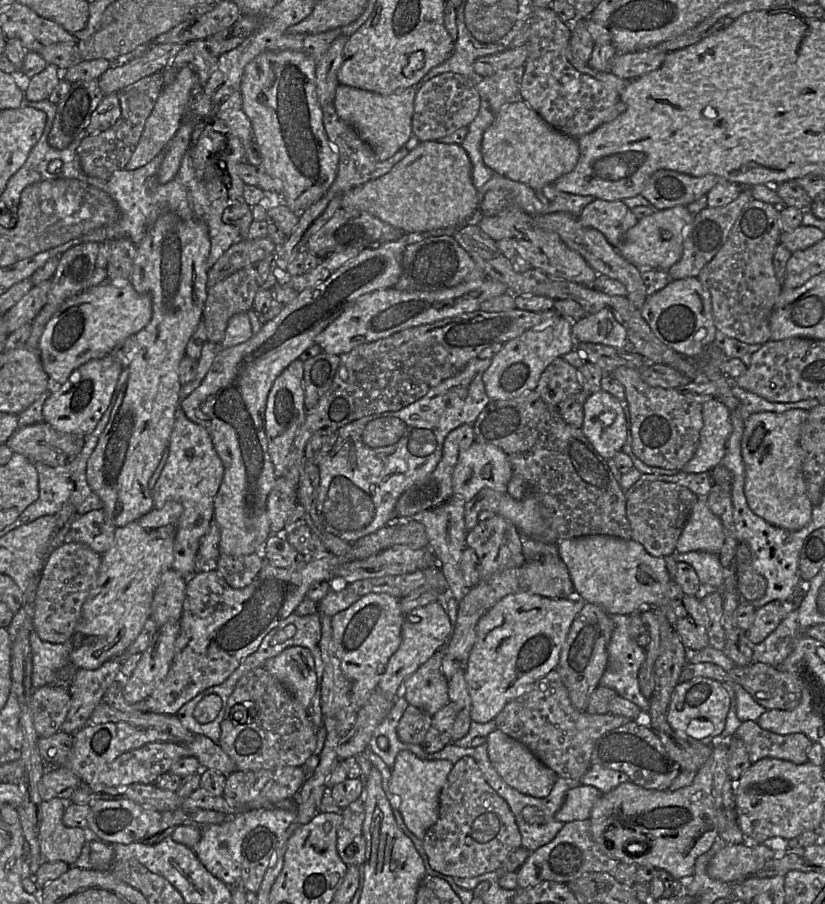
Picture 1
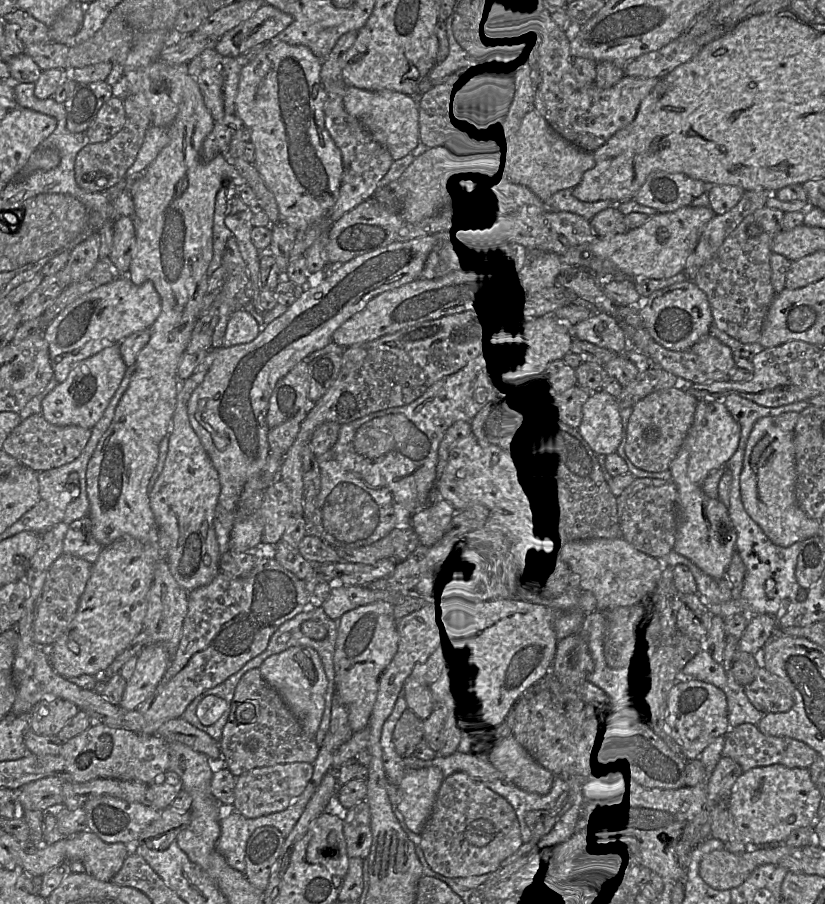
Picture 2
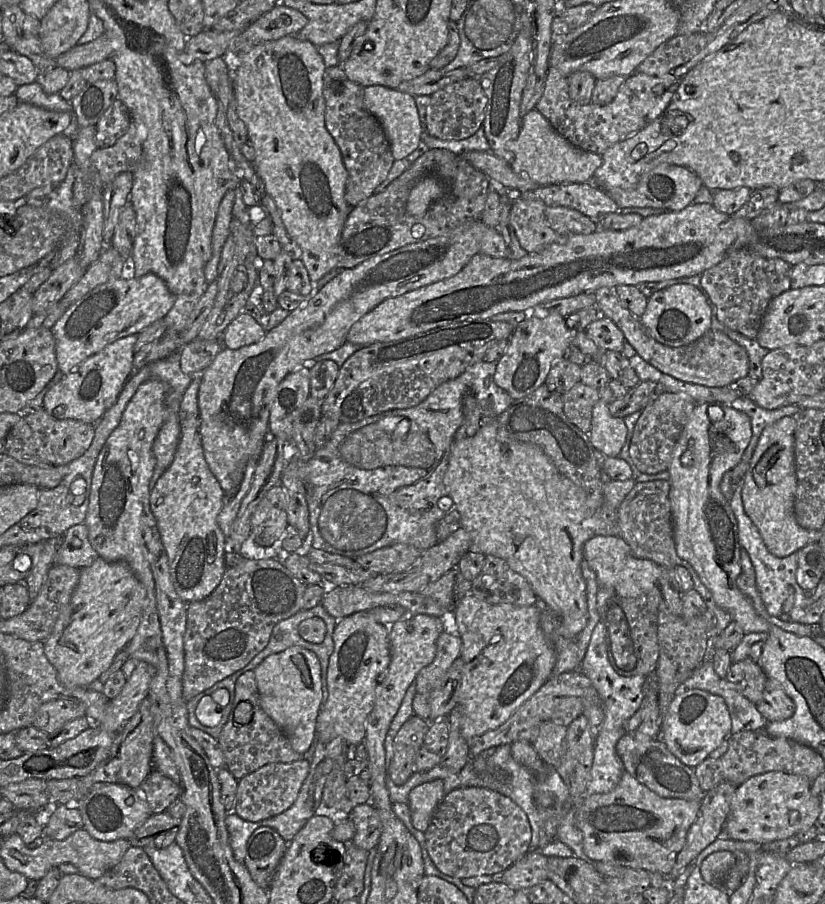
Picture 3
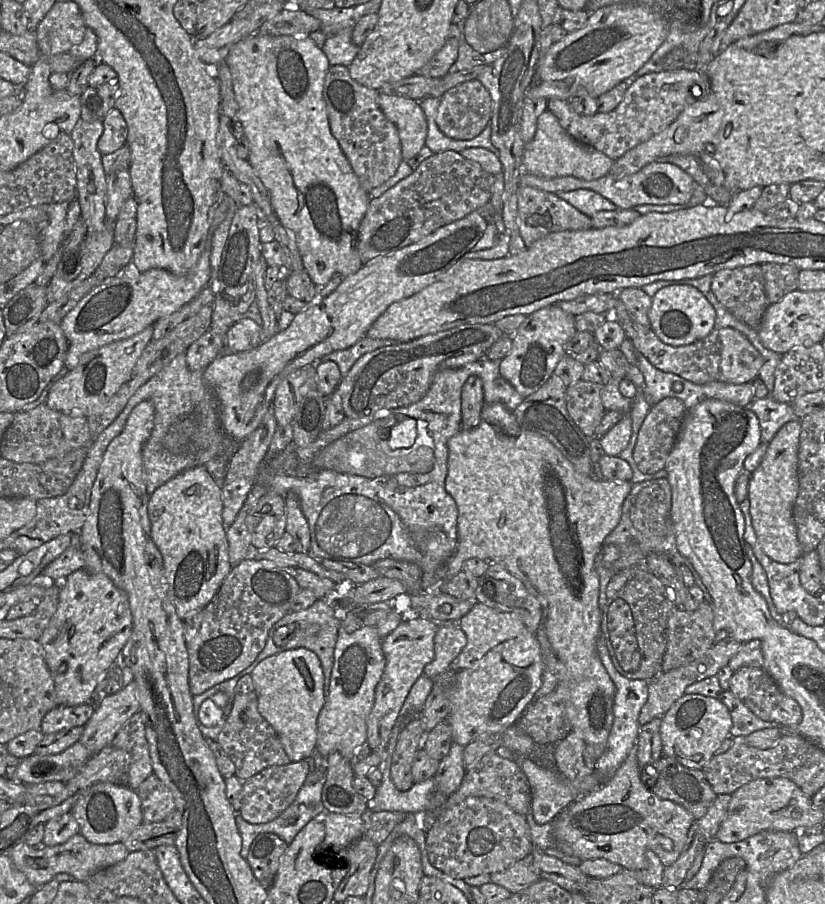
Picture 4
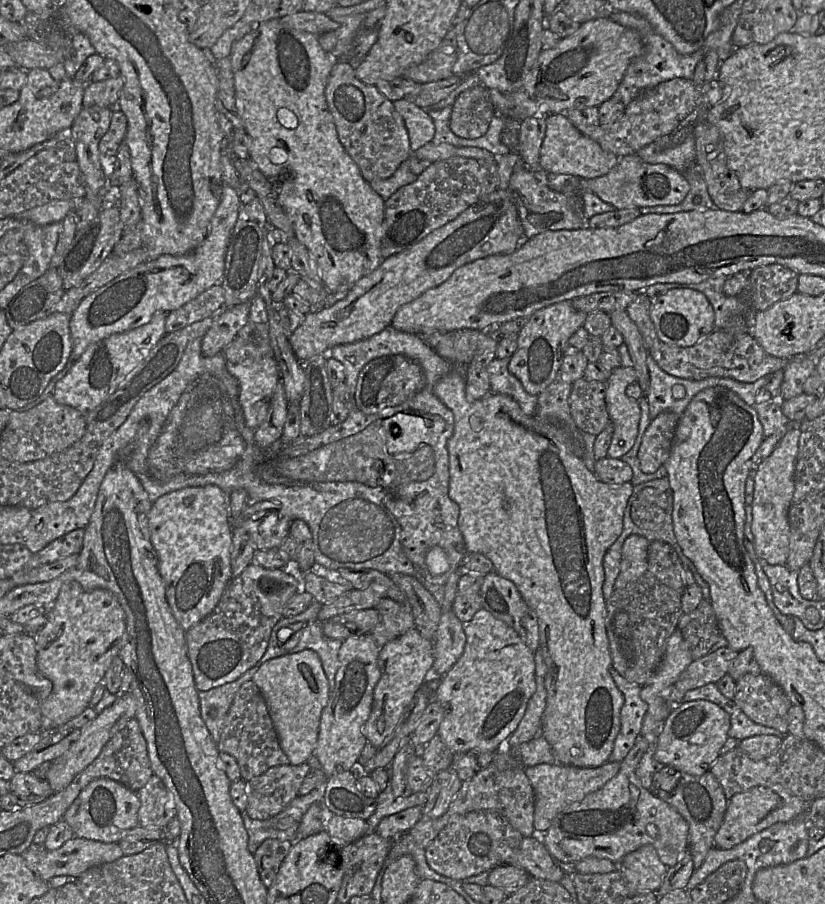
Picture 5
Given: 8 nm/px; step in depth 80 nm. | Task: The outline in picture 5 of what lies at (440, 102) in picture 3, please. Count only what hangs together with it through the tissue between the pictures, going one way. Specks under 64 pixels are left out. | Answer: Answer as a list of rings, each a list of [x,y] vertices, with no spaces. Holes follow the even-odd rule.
[[[482,84],[462,92],[451,107],[449,127],[461,138],[482,137],[495,115],[489,90]]]

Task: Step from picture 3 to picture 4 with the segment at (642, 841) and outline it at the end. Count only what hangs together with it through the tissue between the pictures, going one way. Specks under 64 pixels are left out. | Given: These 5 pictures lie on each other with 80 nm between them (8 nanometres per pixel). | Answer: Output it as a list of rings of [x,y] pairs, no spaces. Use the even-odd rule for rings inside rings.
[[[632,750],[614,775],[598,789],[591,791],[565,808],[553,822],[556,847],[568,856],[583,860],[606,859],[623,868],[642,870],[647,867],[646,851],[653,851],[664,867],[671,866],[685,845],[694,817],[681,805],[656,796],[641,780],[636,751]]]

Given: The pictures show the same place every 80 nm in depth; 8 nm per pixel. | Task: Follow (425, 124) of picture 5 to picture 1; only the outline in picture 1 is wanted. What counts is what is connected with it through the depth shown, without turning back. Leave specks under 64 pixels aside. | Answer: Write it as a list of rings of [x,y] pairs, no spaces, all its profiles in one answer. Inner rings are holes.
[[[338,85],[334,107],[341,120],[352,126],[373,149],[378,161],[385,161],[404,147],[412,135],[412,115],[416,90],[403,89],[389,95],[380,95],[345,85]]]

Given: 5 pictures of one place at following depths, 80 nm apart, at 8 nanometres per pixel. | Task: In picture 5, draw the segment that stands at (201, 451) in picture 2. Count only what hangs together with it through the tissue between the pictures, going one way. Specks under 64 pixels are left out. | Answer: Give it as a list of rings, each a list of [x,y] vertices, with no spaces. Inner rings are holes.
[[[212,484],[169,492],[152,503],[148,524],[167,601],[186,632],[214,610],[232,579],[228,494]]]

